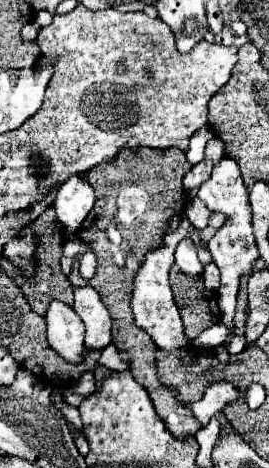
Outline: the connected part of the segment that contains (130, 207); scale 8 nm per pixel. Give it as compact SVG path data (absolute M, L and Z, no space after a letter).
M139 148L139 152L123 152L123 156L117 156L115 160L111 160L111 164L103 164L103 168L93 168L87 174L87 182L93 186L97 200L87 220L79 228L77 238L89 244L89 248L95 252L97 270L91 280L85 280L79 274L79 262L75 260L69 274L73 286L91 286L99 292L99 298L113 320L113 344L117 346L117 350L127 352L133 378L149 392L153 406L159 418L165 422L167 430L179 438L195 436L201 424L193 418L191 410L183 408L179 400L175 400L175 392L171 392L171 388L163 388L163 384L159 384L153 358L157 346L151 336L147 336L147 332L135 326L129 296L135 272L141 268L143 256L161 244L163 234L167 232L169 218L183 212L187 204L181 182L189 170L191 164L179 148Z

